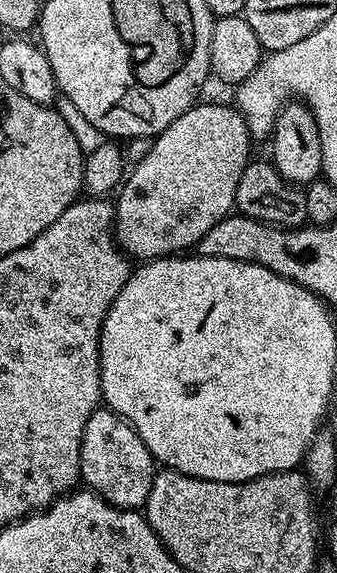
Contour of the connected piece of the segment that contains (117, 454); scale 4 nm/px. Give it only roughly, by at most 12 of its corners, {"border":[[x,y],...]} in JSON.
{"border":[[115,411],[85,421],[79,473],[105,502],[146,508],[156,461]]}

